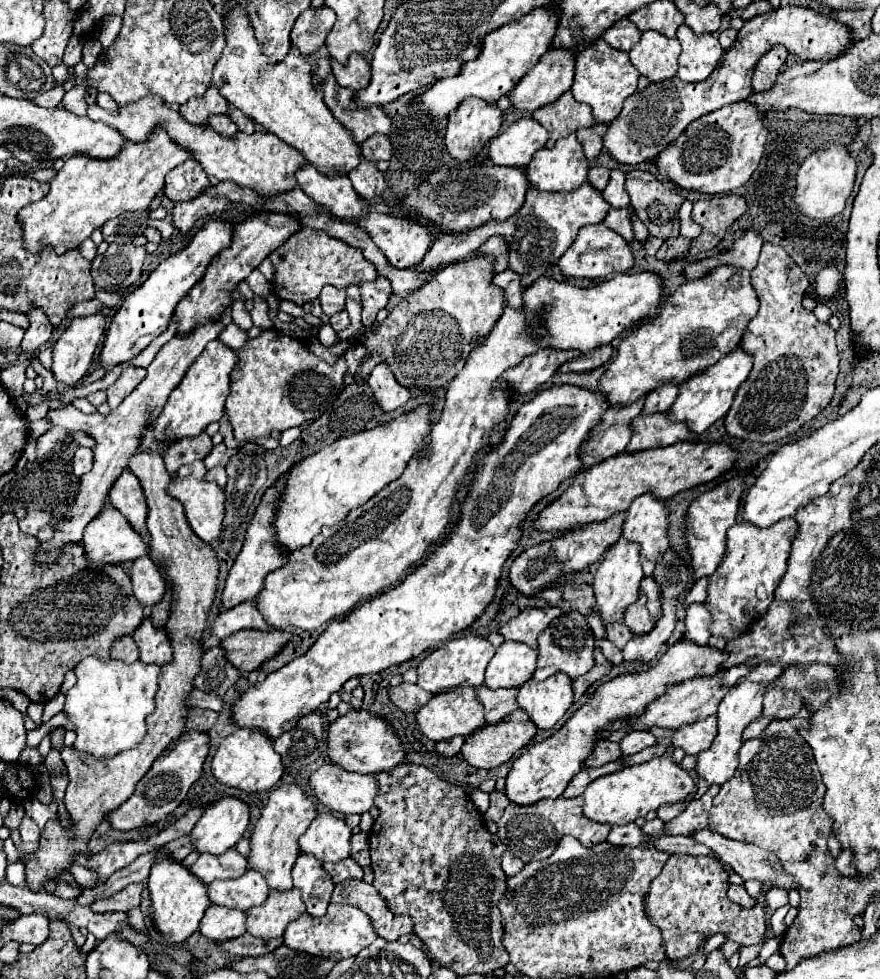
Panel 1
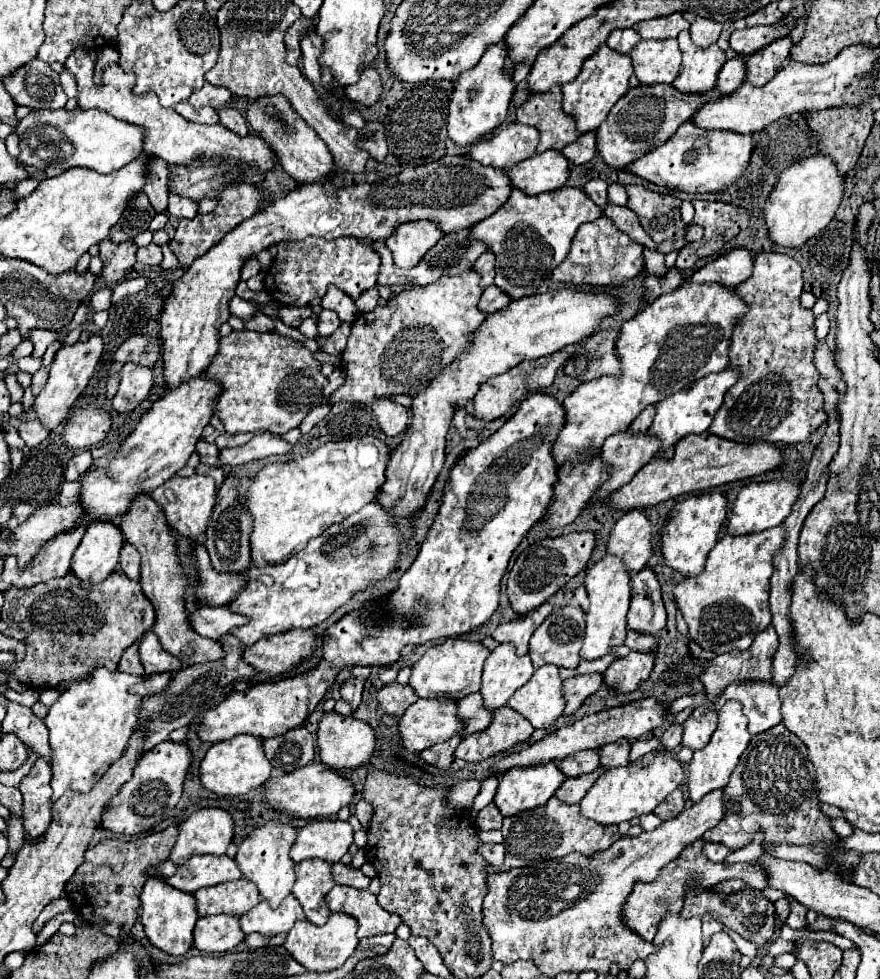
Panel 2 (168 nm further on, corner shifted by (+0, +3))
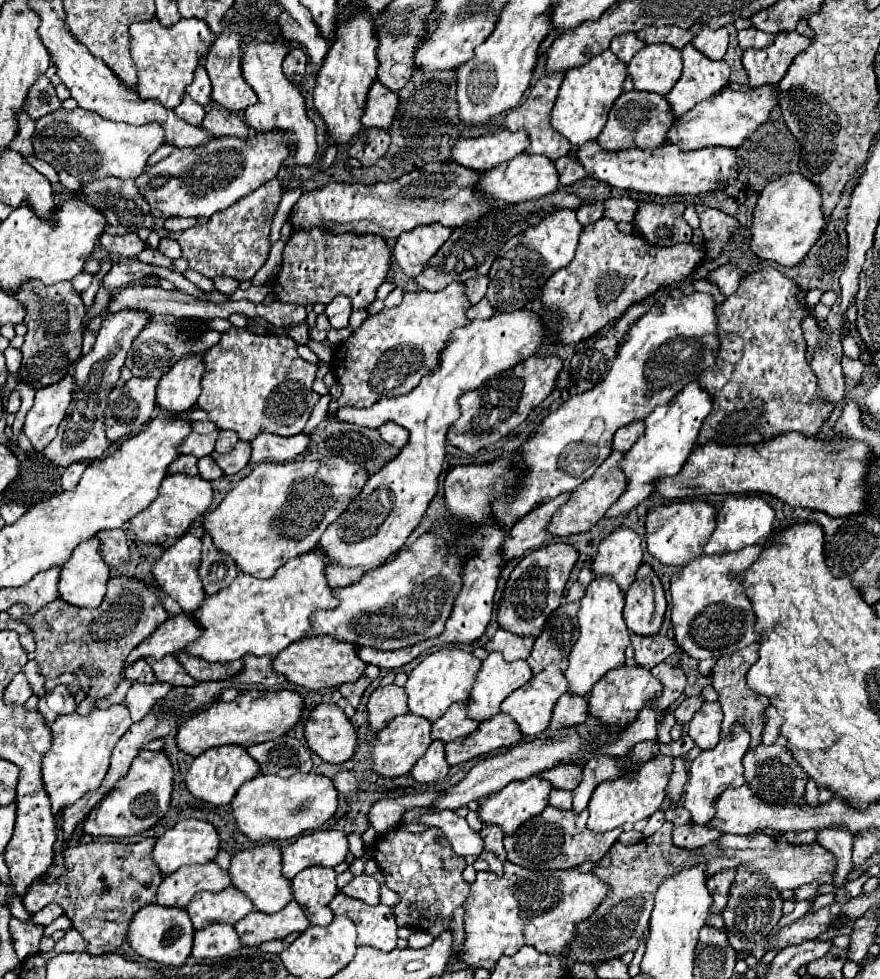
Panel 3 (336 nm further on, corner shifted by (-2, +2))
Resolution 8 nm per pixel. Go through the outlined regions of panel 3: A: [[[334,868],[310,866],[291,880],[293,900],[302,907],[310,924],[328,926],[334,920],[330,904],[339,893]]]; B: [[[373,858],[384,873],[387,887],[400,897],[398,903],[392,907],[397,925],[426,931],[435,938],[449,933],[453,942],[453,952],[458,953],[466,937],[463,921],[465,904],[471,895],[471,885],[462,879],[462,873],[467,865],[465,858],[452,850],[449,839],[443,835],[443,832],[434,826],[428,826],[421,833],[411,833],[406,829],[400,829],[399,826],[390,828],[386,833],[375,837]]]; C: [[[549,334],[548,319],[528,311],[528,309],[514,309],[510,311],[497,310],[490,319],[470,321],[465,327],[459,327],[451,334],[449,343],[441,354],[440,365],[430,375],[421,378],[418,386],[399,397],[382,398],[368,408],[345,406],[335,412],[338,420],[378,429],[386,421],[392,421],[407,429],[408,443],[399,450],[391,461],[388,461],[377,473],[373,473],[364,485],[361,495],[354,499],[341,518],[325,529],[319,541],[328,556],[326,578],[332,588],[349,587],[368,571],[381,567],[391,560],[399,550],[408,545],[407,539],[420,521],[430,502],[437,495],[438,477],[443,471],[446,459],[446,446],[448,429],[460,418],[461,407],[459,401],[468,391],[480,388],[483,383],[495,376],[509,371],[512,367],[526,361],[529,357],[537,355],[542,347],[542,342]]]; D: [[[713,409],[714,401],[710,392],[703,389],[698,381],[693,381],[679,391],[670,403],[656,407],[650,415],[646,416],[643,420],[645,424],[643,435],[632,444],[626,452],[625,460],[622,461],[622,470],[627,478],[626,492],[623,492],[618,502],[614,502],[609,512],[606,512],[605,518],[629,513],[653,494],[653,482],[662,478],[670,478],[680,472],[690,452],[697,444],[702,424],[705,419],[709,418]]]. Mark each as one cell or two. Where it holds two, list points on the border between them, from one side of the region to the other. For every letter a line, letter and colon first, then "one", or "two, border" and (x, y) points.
A: one
B: one
C: one
D: one

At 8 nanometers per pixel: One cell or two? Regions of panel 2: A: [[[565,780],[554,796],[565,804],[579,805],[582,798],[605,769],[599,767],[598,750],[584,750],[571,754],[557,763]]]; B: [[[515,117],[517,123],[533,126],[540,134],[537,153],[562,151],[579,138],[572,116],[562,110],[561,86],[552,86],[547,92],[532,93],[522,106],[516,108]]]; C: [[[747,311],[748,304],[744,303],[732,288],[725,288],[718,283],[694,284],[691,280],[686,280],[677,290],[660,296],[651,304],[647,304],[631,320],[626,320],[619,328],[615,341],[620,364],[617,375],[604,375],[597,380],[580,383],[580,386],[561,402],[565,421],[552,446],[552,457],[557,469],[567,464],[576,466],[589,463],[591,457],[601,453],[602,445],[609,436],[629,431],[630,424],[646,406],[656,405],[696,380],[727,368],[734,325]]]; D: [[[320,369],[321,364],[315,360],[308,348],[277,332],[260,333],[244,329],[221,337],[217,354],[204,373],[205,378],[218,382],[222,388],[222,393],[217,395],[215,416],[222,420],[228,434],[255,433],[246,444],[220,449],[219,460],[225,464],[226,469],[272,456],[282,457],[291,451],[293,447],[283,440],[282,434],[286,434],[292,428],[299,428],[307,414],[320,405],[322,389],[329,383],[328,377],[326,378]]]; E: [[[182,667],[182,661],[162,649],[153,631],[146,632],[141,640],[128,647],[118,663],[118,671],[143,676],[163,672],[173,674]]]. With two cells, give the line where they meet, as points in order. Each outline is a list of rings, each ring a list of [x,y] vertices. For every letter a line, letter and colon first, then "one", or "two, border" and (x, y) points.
A: two, border (598, 766), (591, 772), (583, 773), (577, 777), (565, 778)
B: one
C: one
D: two, border (255, 433), (267, 430), (281, 435)
E: two, border (138, 642), (138, 656), (145, 675)

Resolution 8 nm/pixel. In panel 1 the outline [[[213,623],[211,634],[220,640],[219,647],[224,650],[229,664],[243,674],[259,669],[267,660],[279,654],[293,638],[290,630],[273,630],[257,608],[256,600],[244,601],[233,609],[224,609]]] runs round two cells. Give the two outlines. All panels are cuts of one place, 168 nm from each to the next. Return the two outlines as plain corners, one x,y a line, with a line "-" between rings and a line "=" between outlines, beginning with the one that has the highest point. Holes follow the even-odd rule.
256,600
244,601
233,609
224,609
213,623
211,634
219,640
225,639
228,635
241,629
273,630
257,608
=
241,629
220,640
219,647
229,664
246,674
274,658
291,638
290,630

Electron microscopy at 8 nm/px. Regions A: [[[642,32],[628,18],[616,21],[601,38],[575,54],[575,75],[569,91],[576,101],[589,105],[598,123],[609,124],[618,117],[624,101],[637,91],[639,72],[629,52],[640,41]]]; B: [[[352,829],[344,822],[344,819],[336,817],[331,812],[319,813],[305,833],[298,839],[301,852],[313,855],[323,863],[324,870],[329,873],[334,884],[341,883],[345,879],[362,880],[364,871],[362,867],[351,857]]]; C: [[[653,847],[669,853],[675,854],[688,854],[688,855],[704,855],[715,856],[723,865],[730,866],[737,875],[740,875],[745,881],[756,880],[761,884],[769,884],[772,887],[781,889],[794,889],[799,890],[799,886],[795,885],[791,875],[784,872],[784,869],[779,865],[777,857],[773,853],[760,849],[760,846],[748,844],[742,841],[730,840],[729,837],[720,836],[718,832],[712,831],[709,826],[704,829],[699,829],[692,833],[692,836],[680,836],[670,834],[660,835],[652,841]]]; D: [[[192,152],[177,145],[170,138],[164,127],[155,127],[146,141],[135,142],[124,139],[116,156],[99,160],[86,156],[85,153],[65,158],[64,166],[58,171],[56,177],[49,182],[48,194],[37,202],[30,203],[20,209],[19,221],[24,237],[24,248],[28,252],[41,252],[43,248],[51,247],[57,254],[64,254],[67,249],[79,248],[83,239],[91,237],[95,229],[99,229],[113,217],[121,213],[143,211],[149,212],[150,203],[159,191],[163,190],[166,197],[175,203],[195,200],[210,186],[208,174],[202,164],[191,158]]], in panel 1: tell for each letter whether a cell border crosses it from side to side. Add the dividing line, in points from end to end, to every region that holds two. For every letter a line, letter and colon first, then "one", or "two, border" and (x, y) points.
A: two, border (600, 38), (603, 38), (614, 48), (628, 52)
B: two, border (350, 857), (347, 856), (335, 862), (326, 861), (323, 864)
C: two, border (690, 837), (704, 844), (714, 855)
D: two, border (191, 158), (178, 164), (164, 178), (163, 189)

